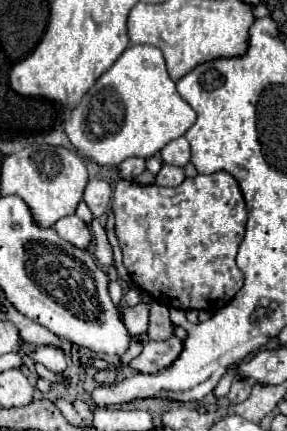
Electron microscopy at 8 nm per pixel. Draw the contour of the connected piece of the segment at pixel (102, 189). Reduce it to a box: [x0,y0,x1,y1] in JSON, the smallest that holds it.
[84,179,112,217]

